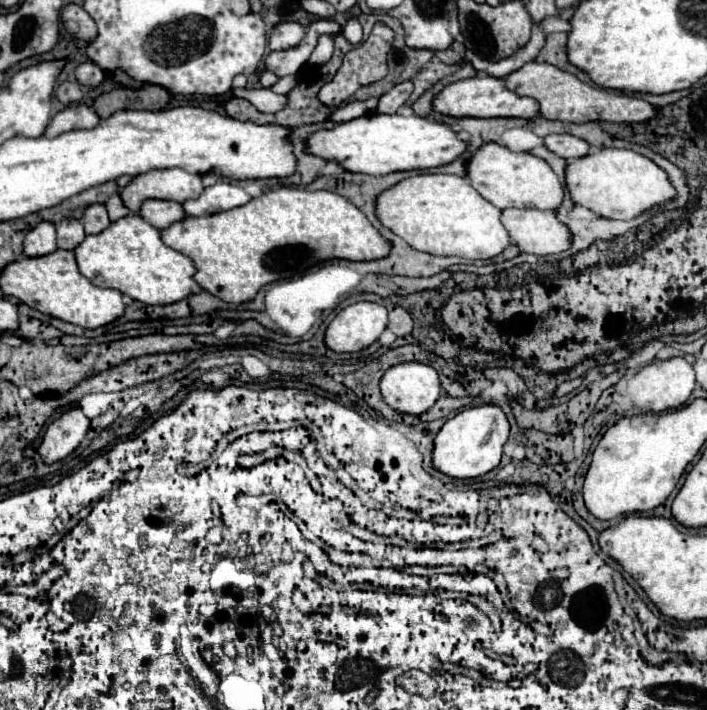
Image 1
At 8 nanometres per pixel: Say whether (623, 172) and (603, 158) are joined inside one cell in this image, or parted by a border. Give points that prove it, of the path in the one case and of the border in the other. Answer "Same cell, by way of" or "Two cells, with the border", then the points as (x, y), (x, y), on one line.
Same cell, by way of (612, 170)

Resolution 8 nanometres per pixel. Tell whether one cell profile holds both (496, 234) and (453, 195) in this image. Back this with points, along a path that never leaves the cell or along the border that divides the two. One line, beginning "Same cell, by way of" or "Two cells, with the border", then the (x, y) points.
Same cell, by way of (472, 223)

